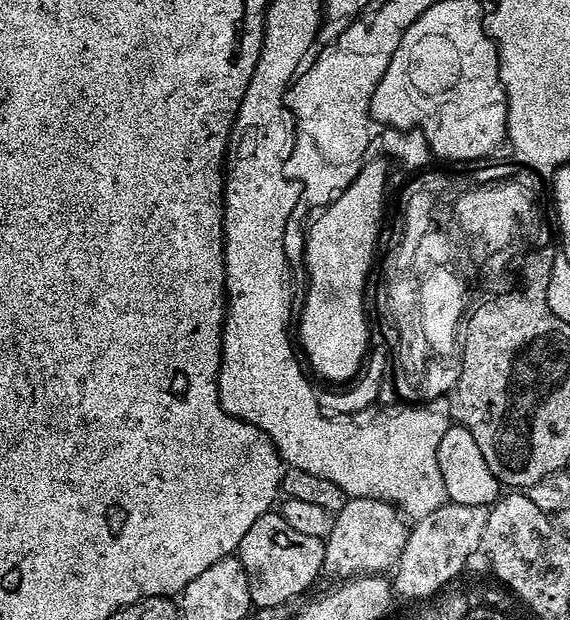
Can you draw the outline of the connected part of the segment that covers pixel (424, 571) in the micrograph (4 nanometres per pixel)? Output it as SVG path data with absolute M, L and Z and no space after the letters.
M445 503L433 514L422 516L420 520L410 525L405 550L401 554L397 567L393 572L393 592L396 597L407 602L422 602L444 591L447 584L459 571L467 568L467 559L473 554L477 542L481 542L481 533L485 530L488 509L481 506L461 506L460 504Z

